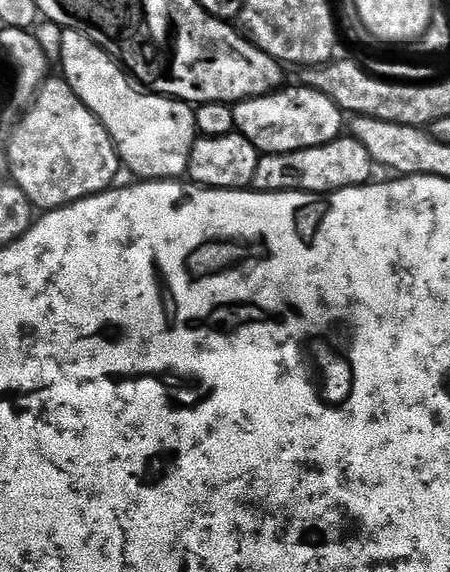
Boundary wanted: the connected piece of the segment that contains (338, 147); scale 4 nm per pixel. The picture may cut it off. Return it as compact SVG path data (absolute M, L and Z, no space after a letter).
M340 135L336 140L316 147L259 156L253 188L260 193L335 193L367 184L374 172L374 160L372 155L368 155L364 143L357 141L353 135Z

